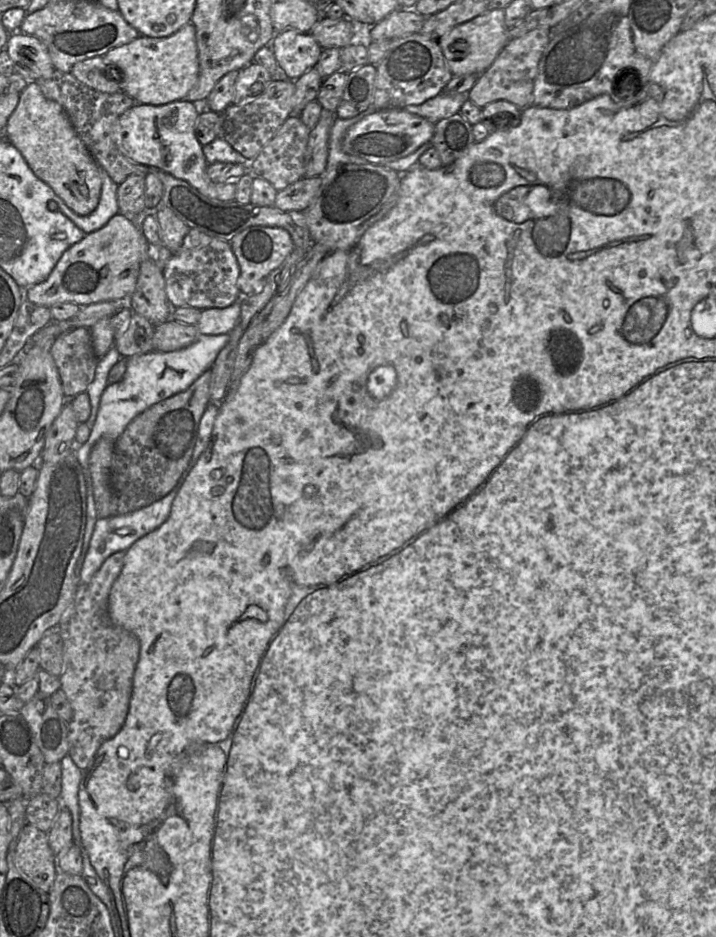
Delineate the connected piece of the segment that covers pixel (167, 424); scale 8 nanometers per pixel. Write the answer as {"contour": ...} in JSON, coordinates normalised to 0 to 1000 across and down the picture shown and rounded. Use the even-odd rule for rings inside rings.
{"contour":[[[295,394],[260,416],[196,441],[162,470],[154,501],[159,551],[204,541],[230,530],[247,518],[268,489],[278,451],[293,430],[293,407]]]}

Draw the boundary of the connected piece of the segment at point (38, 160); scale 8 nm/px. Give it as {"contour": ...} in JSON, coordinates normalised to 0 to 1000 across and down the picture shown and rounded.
{"contour":[[[50,88],[38,90],[6,139],[47,186],[67,196],[106,228],[120,231],[137,220],[142,191],[140,178],[103,138],[92,118],[66,106]]]}

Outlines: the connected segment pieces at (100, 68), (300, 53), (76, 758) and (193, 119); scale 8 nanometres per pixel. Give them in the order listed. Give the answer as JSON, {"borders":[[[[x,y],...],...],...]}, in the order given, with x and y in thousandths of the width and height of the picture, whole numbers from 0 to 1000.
{"borders":[[[[128,61],[108,66],[99,74],[99,79],[120,92],[144,99],[159,100],[172,98],[165,88],[149,79],[151,69],[144,61]]],[[[411,32],[385,34],[377,50],[392,80],[408,86],[437,73],[450,57],[448,49],[432,34]]],[[[173,588],[154,592],[123,622],[109,624],[98,650],[80,667],[89,699],[84,735],[101,755],[101,767],[94,772],[95,806],[112,822],[119,822],[138,797],[169,778],[180,756],[196,688],[189,678],[156,663],[151,652],[155,626],[175,592]]],[[[257,107],[229,112],[190,110],[158,133],[159,150],[166,161],[187,173],[222,179],[249,191],[258,192],[292,211],[328,213],[331,192],[300,195],[288,185],[292,175],[285,166],[284,156],[272,145],[272,133],[281,120],[277,111]]]]}

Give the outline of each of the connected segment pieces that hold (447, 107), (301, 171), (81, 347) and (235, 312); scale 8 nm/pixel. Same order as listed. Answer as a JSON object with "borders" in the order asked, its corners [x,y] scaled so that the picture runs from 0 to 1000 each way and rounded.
{"borders":[[[[616,98],[589,111],[570,112],[561,116],[609,132],[616,127],[641,121],[645,112],[654,107],[654,100],[627,101]]],[[[406,123],[388,138],[383,146],[366,158],[362,164],[351,171],[348,180],[355,189],[372,191],[387,203],[392,204],[426,187],[426,163],[433,138],[418,124]]],[[[113,349],[84,358],[68,376],[80,391],[92,427],[120,418],[138,385],[131,377],[127,351]]],[[[330,321],[316,329],[291,329],[282,331],[274,346],[279,356],[320,356],[335,342],[337,323]]]]}

